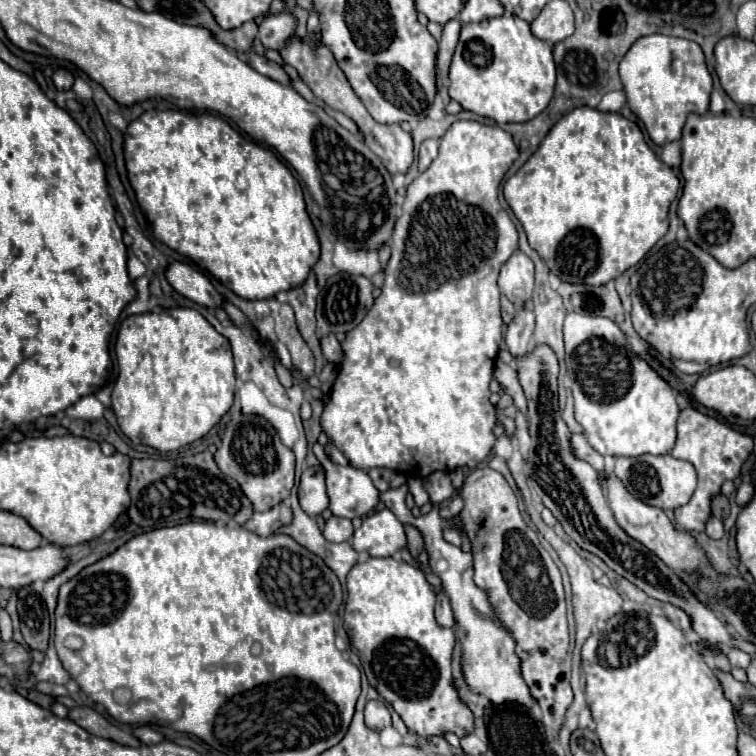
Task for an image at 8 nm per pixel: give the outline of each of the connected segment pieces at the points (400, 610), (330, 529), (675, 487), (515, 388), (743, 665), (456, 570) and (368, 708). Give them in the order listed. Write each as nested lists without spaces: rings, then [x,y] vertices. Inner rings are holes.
[[[369,557],[351,569],[347,591],[345,631],[349,641],[361,653],[359,661],[371,687],[397,711],[407,729],[421,737],[455,733],[463,739],[473,733],[473,711],[461,701],[451,675],[455,635],[453,629],[441,627],[435,621],[435,591],[423,571],[393,557]]]
[[[331,517],[327,519],[325,527],[323,527],[323,535],[327,537],[327,541],[331,543],[341,543],[341,541],[349,541],[353,535],[353,525],[349,519],[345,517]]]
[[[671,453],[665,455],[639,455],[639,457],[617,457],[615,475],[623,481],[627,491],[639,501],[659,507],[675,509],[685,505],[695,493],[695,467],[689,461],[677,459]]]
[[[497,361],[495,365],[495,371],[493,371],[493,377],[499,381],[501,389],[513,397],[515,405],[525,413],[527,409],[527,403],[525,403],[525,395],[523,395],[523,389],[521,389],[521,383],[519,383],[519,373],[515,367],[503,363],[503,361]]]
[[[725,649],[725,655],[731,663],[731,667],[739,667],[739,669],[747,669],[751,663],[751,657],[739,649]]]
[[[405,487],[389,489],[387,493],[381,493],[381,501],[385,503],[387,509],[391,509],[395,513],[395,517],[401,523],[415,525],[425,533],[429,565],[431,565],[433,573],[441,579],[443,589],[449,595],[451,605],[455,609],[455,629],[457,629],[455,635],[463,649],[461,669],[463,669],[463,679],[465,679],[467,687],[473,693],[487,697],[493,705],[503,705],[503,703],[519,703],[525,707],[537,705],[535,697],[531,695],[531,689],[527,687],[527,683],[521,675],[521,659],[515,653],[517,643],[511,637],[511,631],[503,625],[503,621],[495,613],[495,607],[489,601],[487,591],[477,587],[477,583],[473,581],[471,553],[463,551],[461,547],[455,547],[443,539],[443,519],[439,517],[439,507],[433,507],[427,515],[421,515],[419,519],[415,519],[413,513],[405,505]]]
[[[369,701],[365,705],[365,725],[373,731],[391,727],[391,713],[383,701]]]

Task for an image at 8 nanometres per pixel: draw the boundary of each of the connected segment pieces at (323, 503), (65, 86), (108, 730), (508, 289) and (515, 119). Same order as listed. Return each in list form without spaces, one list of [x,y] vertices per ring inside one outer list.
[[[307,467],[301,475],[301,485],[299,485],[299,503],[305,513],[311,517],[319,515],[327,505],[327,491],[325,491],[325,477],[323,477],[323,467]]]
[[[57,69],[53,75],[53,83],[59,91],[69,91],[73,87],[73,75],[65,69]]]
[[[73,707],[69,711],[69,719],[75,721],[79,727],[83,727],[85,731],[89,731],[91,735],[97,737],[105,737],[111,739],[119,745],[129,745],[129,747],[139,747],[139,739],[135,739],[131,733],[121,731],[119,727],[111,725],[103,715],[99,715],[97,711],[93,711],[91,707]]]
[[[515,251],[509,261],[501,267],[499,273],[499,289],[501,293],[515,305],[523,305],[533,293],[533,261]]]
[[[505,13],[501,17],[467,23],[449,68],[449,97],[463,109],[503,123],[525,123],[537,117],[552,100],[556,84],[556,66],[551,45],[537,39],[529,23]]]

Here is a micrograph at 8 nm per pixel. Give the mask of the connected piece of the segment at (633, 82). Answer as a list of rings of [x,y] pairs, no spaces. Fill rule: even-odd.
[[[667,35],[641,37],[631,45],[619,65],[619,75],[627,93],[627,105],[645,123],[651,141],[657,145],[681,139],[681,129],[685,125],[687,115],[703,115],[709,111],[709,95],[713,89],[713,77],[707,71],[705,55],[699,45],[695,41],[685,41],[685,47],[695,47],[695,59],[693,63],[685,65],[685,71],[681,75],[677,75],[673,71],[673,53],[669,43],[671,39]]]

